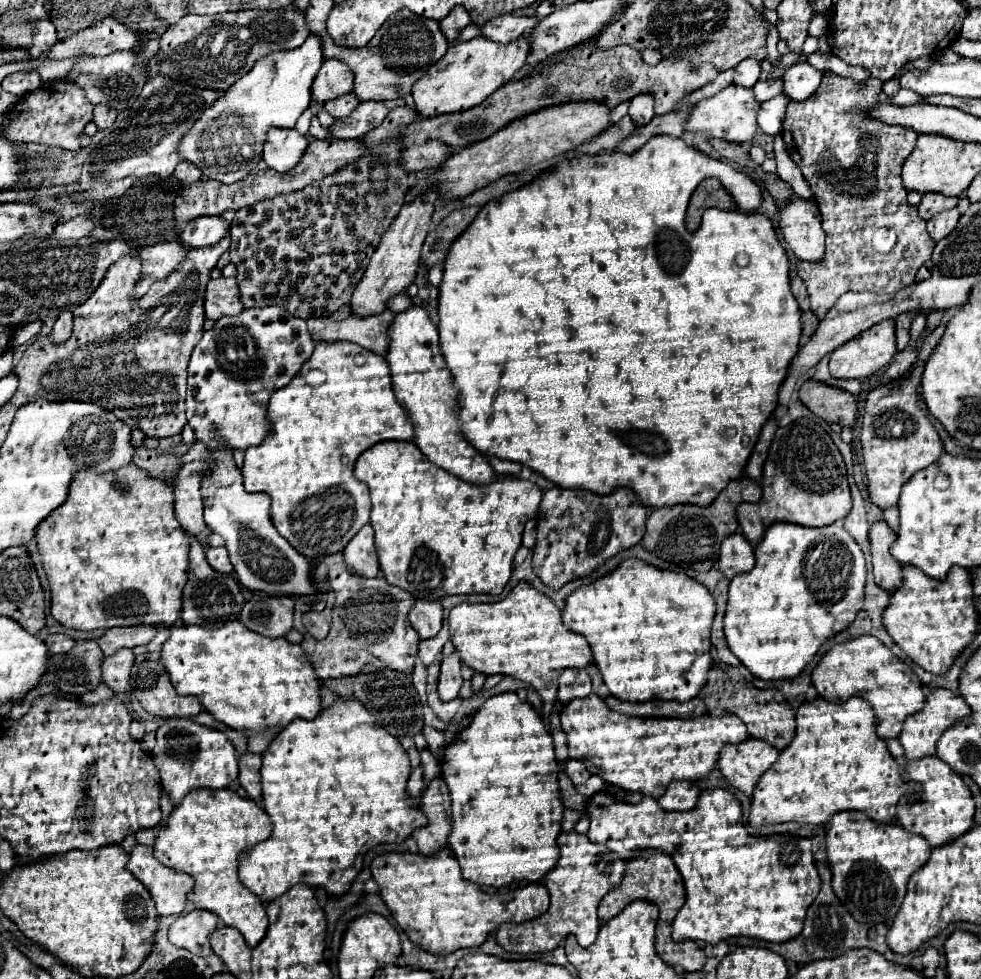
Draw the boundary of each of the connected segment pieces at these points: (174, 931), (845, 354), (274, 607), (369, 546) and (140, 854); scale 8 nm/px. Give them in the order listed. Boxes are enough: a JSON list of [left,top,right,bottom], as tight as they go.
[[169,910,219,956],[829,320,895,380],[241,596,293,638],[343,524,379,578],[127,844,195,916]]

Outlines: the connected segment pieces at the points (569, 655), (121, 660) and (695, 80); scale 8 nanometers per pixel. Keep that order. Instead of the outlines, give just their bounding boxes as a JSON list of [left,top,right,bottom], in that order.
[[449,582,593,714],[103,650,135,692],[401,40,717,150]]

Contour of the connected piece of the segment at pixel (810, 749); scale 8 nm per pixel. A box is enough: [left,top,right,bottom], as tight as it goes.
[749,698,923,826]

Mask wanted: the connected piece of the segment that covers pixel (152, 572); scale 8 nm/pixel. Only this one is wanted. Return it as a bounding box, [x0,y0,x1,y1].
[37,464,189,630]

